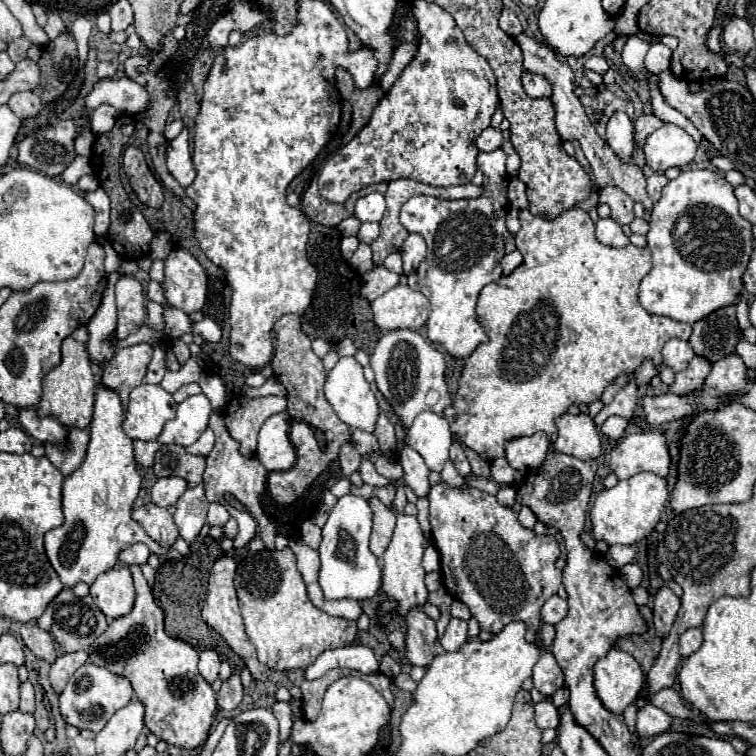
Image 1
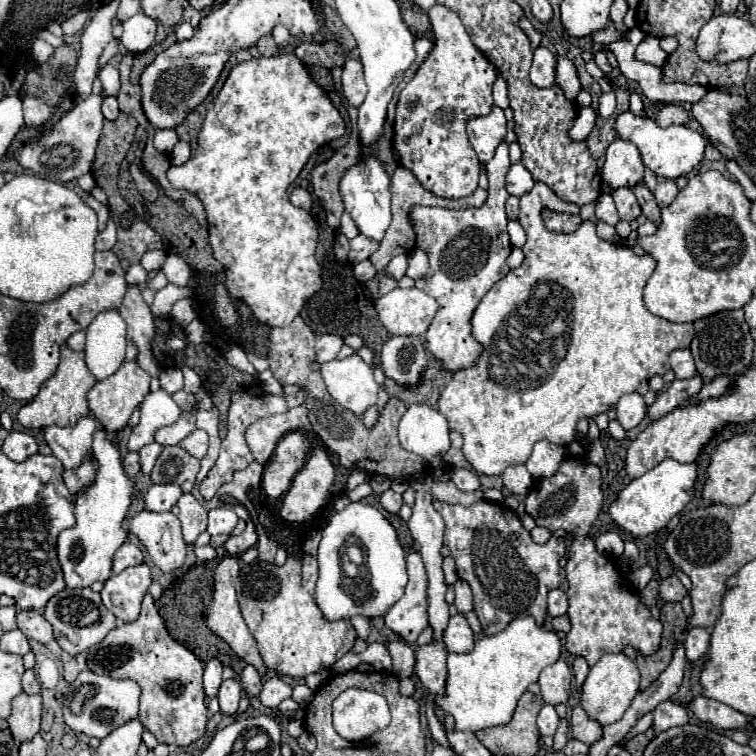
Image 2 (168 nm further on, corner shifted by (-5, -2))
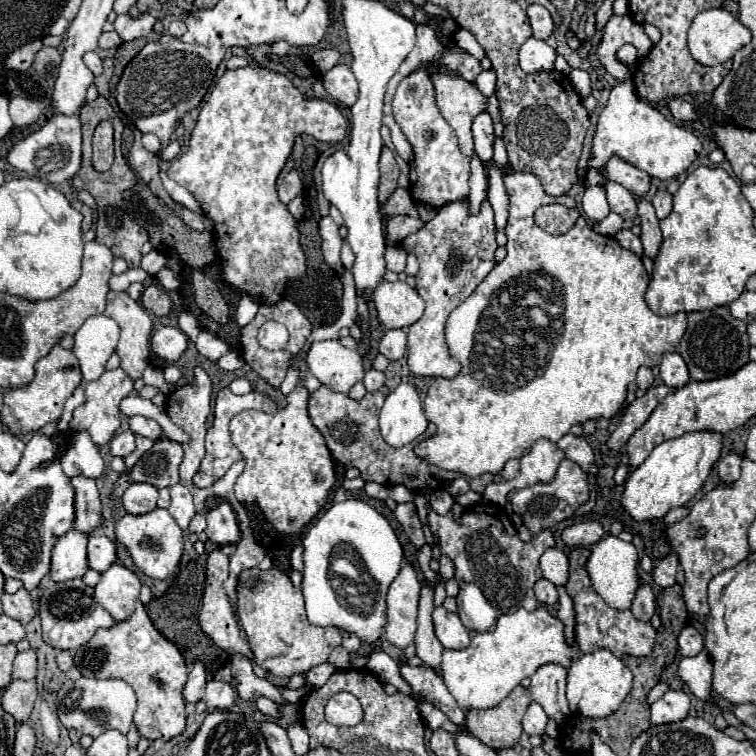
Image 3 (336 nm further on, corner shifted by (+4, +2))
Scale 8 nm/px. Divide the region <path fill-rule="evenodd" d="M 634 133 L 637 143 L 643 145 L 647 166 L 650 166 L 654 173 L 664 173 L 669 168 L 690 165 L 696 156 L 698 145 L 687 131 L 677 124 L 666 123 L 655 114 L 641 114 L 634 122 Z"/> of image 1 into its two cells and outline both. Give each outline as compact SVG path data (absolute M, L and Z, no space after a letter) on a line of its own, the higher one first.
M641 114L634 122L634 133L637 143L640 145L645 144L645 139L652 134L654 130L662 128L666 124L661 118L655 114Z
M666 123L649 134L642 147L647 166L654 173L664 173L669 168L690 165L696 156L698 145L683 128Z

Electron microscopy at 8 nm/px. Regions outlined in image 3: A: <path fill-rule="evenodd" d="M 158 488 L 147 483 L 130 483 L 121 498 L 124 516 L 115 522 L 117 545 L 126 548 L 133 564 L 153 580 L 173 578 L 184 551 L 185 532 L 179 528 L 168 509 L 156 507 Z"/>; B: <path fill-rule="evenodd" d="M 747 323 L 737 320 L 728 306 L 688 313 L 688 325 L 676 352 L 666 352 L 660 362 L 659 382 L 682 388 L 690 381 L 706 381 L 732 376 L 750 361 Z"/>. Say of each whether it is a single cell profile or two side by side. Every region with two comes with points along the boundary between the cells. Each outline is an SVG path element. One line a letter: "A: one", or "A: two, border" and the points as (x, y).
A: two, border (155, 506), (151, 511), (138, 515), (125, 512)
B: two, border (676, 352), (684, 361), (690, 380)

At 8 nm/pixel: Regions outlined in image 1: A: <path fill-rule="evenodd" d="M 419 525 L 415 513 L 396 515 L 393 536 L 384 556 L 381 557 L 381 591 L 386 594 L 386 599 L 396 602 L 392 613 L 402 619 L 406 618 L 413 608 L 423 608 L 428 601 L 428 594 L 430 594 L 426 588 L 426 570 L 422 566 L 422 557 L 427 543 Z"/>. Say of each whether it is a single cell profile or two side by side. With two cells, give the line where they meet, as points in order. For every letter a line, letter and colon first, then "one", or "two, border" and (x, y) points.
A: one

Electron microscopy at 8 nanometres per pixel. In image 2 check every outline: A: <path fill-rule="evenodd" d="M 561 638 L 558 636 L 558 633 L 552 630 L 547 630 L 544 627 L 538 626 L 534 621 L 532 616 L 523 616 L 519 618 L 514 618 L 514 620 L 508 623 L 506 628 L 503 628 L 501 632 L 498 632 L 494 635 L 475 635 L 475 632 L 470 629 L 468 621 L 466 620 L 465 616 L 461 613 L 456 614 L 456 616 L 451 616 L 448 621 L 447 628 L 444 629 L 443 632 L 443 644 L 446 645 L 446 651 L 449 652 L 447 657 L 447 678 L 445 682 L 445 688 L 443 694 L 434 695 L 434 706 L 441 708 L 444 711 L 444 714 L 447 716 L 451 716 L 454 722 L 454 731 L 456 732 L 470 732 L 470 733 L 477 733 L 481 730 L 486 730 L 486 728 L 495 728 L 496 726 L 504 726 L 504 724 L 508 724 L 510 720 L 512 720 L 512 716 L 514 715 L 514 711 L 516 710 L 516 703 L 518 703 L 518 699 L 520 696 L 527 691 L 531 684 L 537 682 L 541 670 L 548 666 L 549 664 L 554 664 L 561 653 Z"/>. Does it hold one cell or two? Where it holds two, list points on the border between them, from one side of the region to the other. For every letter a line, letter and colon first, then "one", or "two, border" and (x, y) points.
A: two, border (476, 637), (471, 650), (461, 653), (449, 653)

